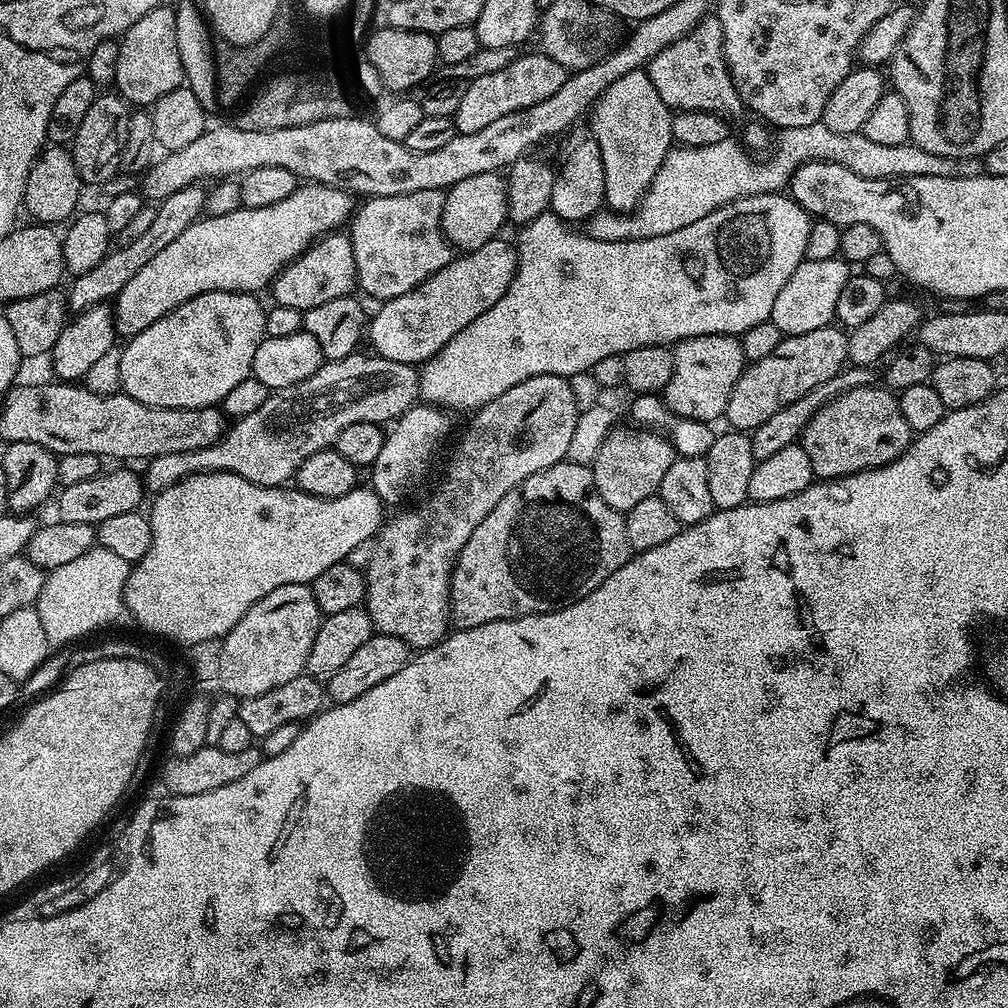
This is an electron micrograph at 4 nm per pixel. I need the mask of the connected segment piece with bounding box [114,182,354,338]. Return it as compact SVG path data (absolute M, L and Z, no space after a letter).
M304 182L294 194L282 198L282 202L274 202L274 206L241 206L230 214L205 215L196 220L122 286L114 301L117 333L124 338L142 334L146 326L203 292L260 294L313 240L349 223L354 211L352 200L349 193L337 188Z

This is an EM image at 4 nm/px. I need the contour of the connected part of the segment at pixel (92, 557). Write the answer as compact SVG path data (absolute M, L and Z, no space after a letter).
M100 545L91 548L75 561L66 562L65 566L51 569L45 577L42 594L39 595L34 606L38 610L42 630L46 633L49 647L67 647L72 644L70 642L106 627L119 616L120 612L122 614L125 583L131 569L132 566L128 560L111 553L110 550Z

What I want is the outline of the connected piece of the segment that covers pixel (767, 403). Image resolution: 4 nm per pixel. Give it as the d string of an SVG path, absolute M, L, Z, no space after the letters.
M829 326L822 330L810 330L810 334L785 336L767 358L751 361L738 378L730 394L724 416L736 430L751 430L762 426L766 418L778 414L782 406L798 402L802 394L810 394L814 386L822 386L826 378L834 378L849 363L848 332L840 326Z

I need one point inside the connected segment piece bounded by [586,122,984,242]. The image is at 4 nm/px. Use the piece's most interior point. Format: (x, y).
(692, 182)

